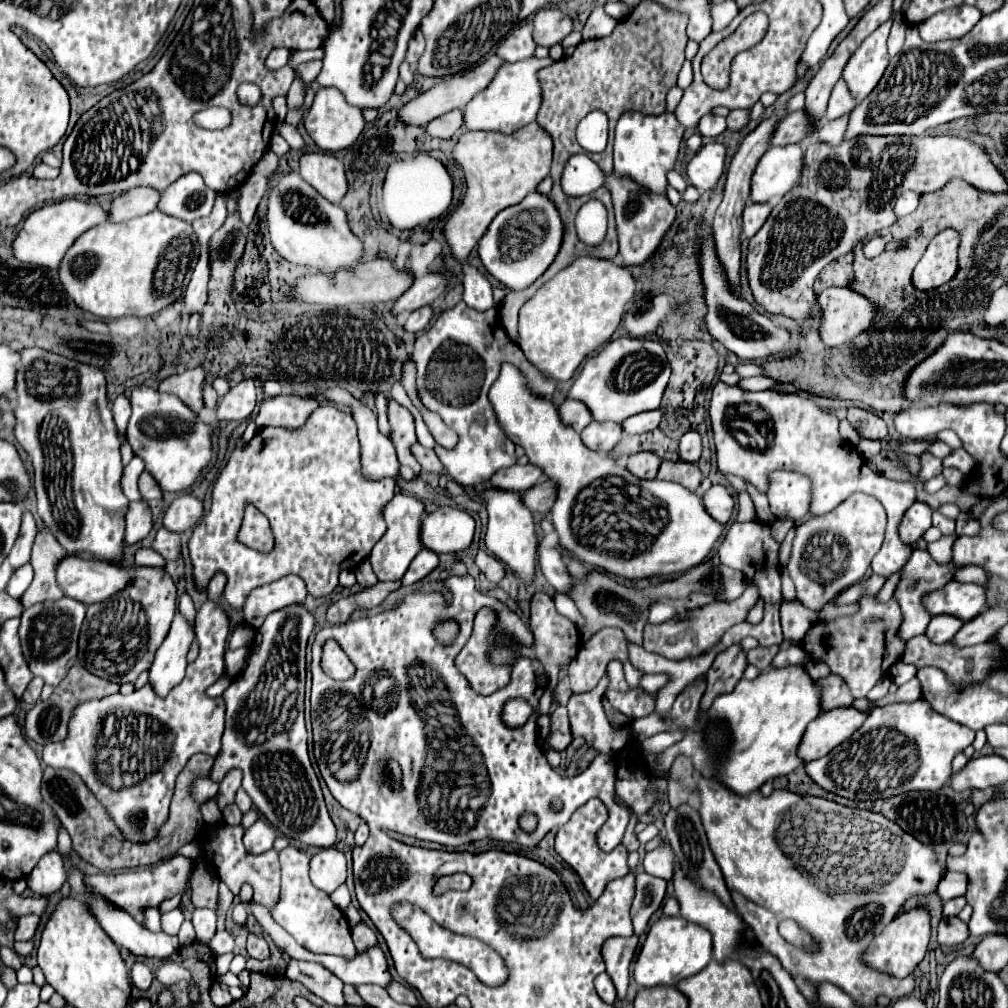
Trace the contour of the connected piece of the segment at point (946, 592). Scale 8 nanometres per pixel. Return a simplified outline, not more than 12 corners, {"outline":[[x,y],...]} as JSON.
{"outline":[[950,581],[928,593],[932,615],[970,621],[986,609],[986,589]]}

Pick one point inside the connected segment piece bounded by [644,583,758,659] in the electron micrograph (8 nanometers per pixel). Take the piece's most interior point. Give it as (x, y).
(676, 639)

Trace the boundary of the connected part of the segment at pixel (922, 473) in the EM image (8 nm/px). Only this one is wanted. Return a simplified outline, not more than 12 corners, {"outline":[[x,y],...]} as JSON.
{"outline":[[932,453],[920,455],[918,477],[928,481],[938,475],[942,459]]}

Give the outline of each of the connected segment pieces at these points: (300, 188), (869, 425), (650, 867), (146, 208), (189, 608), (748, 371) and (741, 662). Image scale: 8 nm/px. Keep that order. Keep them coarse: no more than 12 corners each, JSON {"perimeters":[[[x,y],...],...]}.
{"perimeters":[[[298,171],[268,189],[270,241],[318,273],[358,265],[340,205]],[[848,409],[848,421],[864,439],[882,441],[888,433],[878,415]],[[656,847],[644,857],[644,871],[670,881],[675,856]],[[130,189],[112,201],[108,221],[124,223],[156,209],[160,191]],[[186,591],[180,595],[178,607],[188,619],[194,619],[196,609]],[[738,363],[740,377],[762,375],[762,369],[754,363]],[[734,645],[718,653],[706,673],[700,701],[704,715],[712,701],[736,687],[746,653]]]}

